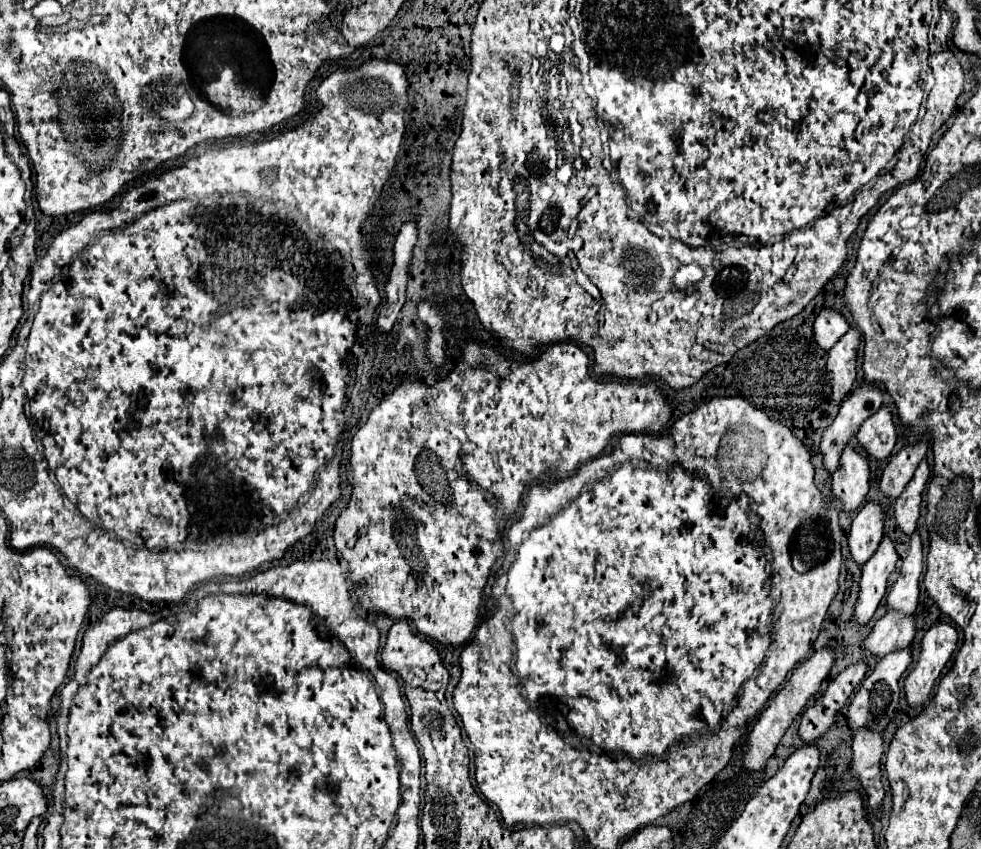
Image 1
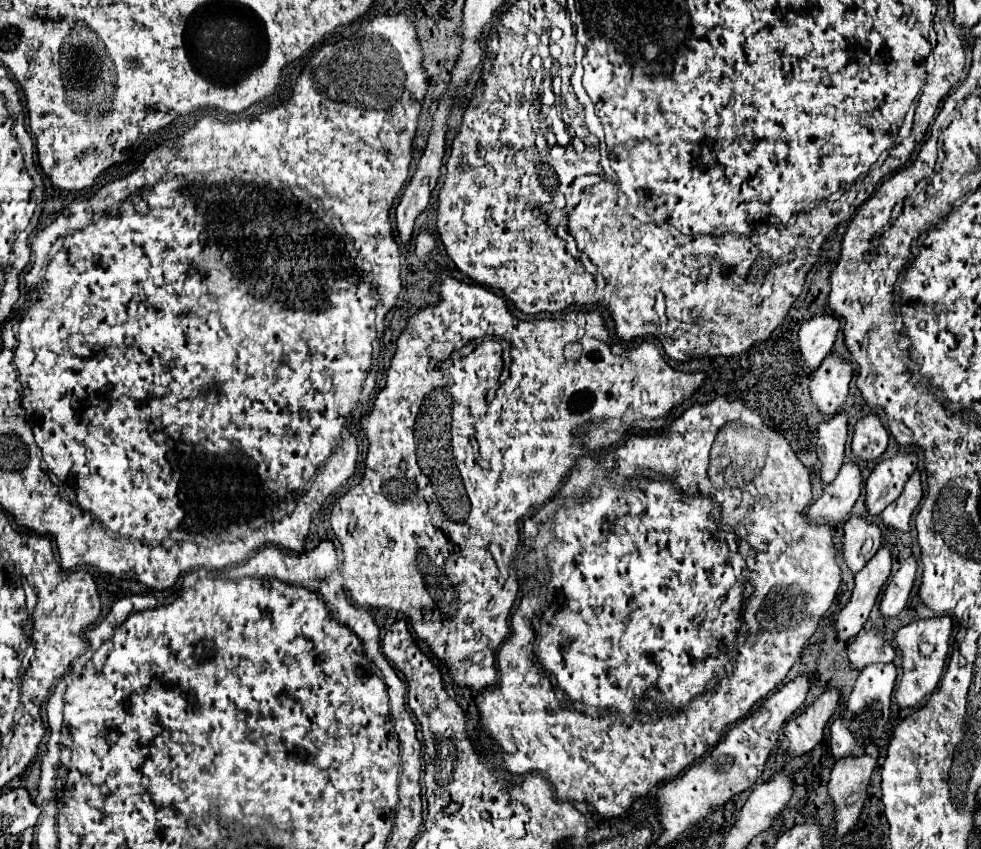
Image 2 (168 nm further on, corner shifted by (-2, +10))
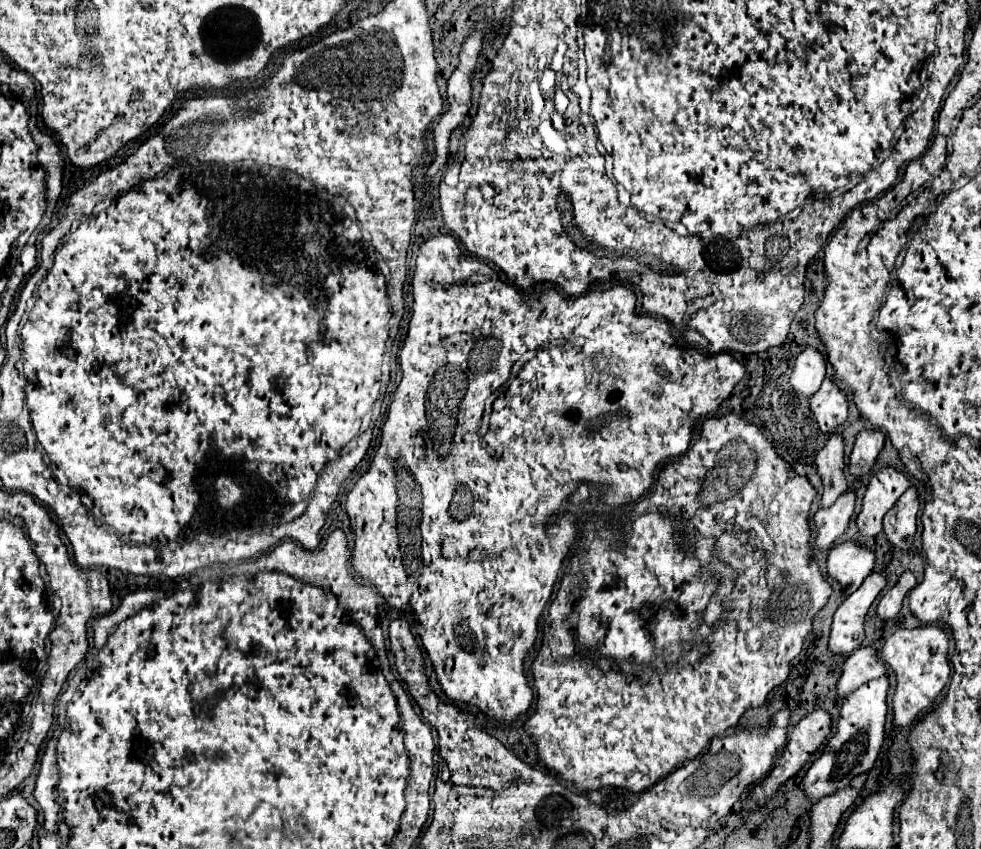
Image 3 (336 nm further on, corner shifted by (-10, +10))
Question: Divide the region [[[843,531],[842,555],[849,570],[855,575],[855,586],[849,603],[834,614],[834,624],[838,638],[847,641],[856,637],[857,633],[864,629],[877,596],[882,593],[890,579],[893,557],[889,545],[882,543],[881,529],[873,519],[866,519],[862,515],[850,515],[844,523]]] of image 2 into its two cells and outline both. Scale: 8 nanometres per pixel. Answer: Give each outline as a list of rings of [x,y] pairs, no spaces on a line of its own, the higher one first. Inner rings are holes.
[[[850,515],[844,523],[843,531],[842,555],[849,570],[856,575],[881,547],[881,529],[873,519]]]
[[[886,543],[875,552],[869,562],[855,575],[855,586],[849,603],[834,614],[834,624],[840,640],[851,640],[865,627],[877,596],[890,579],[893,557]]]

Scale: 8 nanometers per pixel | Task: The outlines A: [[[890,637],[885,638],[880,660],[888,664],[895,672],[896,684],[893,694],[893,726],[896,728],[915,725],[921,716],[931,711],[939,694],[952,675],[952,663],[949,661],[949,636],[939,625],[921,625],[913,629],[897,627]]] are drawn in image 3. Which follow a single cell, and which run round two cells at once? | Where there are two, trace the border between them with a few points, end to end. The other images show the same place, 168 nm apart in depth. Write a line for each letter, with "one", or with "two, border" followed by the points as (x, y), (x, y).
A: one

